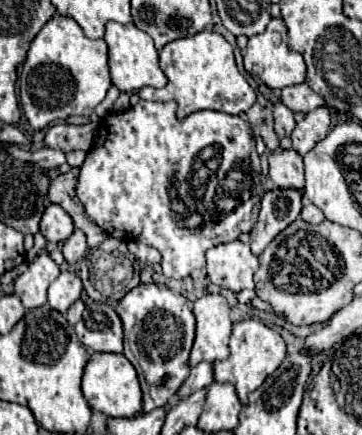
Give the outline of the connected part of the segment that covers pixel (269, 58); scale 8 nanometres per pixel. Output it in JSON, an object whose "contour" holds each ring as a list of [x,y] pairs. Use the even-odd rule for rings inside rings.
{"contour":[[[273,18],[263,34],[249,38],[249,44],[245,48],[243,58],[245,58],[245,70],[249,74],[255,74],[261,82],[265,82],[273,90],[281,90],[285,86],[293,86],[293,84],[303,84],[305,82],[307,68],[305,68],[303,56],[293,52],[293,50],[289,50],[289,46],[287,46],[287,28],[285,28],[281,18]],[[275,36],[279,38],[279,42],[275,42]]]}

